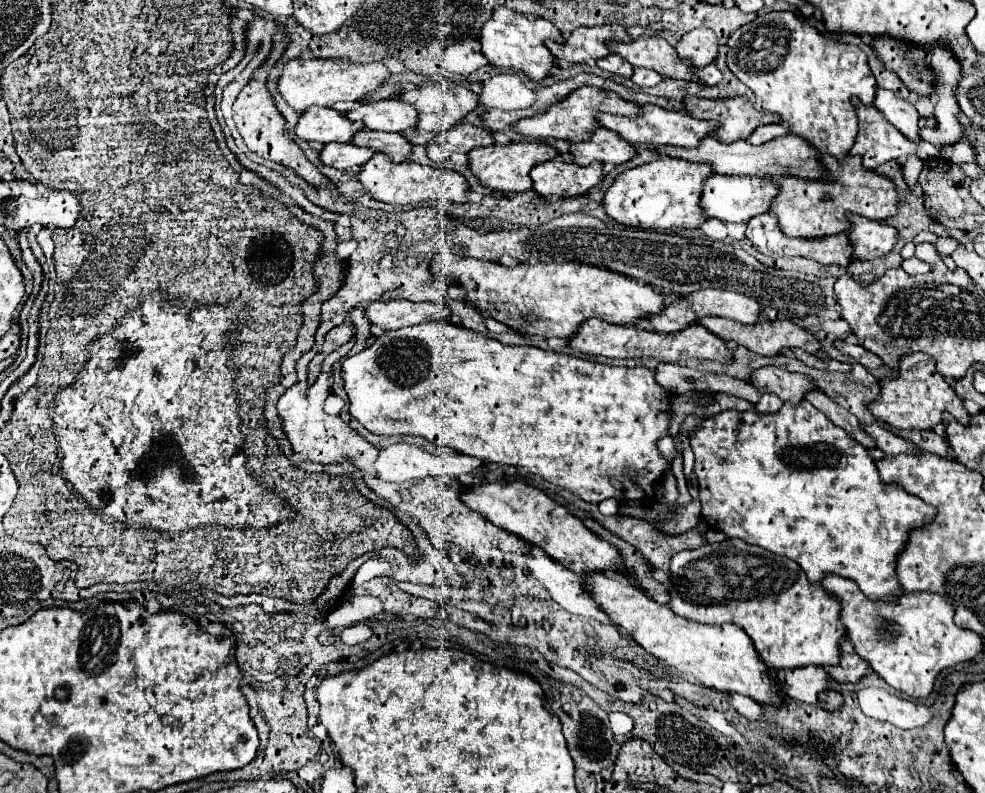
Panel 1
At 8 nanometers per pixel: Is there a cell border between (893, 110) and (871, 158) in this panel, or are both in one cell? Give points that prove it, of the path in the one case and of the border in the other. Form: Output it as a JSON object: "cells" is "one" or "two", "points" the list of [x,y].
{"cells":"two","points":[[873,104],[883,113],[884,118],[887,118],[888,122],[899,129],[905,137],[908,137],[912,142],[920,142],[920,140]]}

